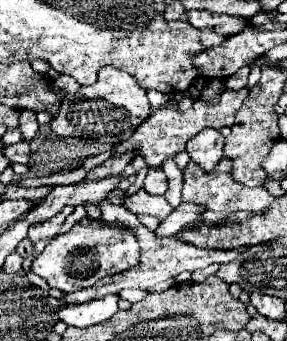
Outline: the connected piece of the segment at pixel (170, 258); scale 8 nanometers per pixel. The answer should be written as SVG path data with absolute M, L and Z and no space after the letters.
M142 224L135 227L135 234L140 244L140 253L144 253L145 264L137 264L137 266L133 266L131 270L127 270L123 274L106 276L91 288L66 294L62 299L63 302L66 304L80 304L95 298L101 298L110 293L119 293L119 290L123 290L123 288L151 288L157 282L175 278L177 274L181 274L185 270L195 272L195 270L201 270L201 268L205 268L209 264L215 264L215 262L217 264L231 262L231 260L235 260L245 250L245 248L235 248L235 250L205 250L205 248L197 248L193 244L185 244L185 242L181 242L175 236L158 239L153 232L149 231Z

